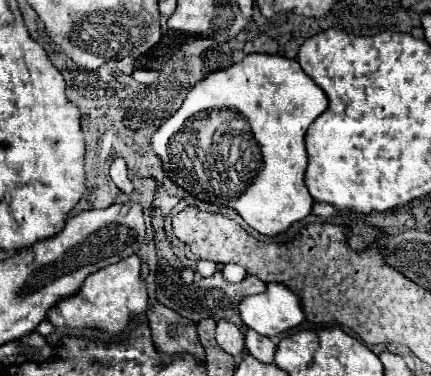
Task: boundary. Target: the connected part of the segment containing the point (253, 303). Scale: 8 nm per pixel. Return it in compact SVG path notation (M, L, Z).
M276 282L266 286L266 292L248 296L240 302L240 316L244 324L258 334L276 336L304 322L300 298Z

